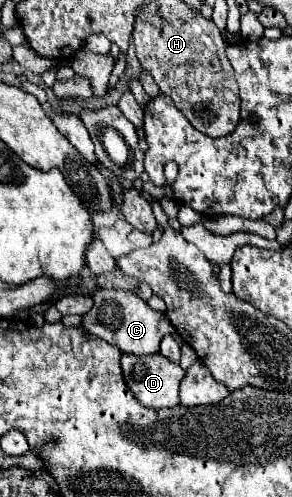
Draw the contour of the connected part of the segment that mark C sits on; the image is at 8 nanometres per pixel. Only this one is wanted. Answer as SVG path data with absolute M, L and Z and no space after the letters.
M97 289L93 293L93 309L83 315L83 327L95 335L105 339L107 343L119 347L123 353L133 355L149 355L159 353L159 343L165 335L173 335L175 327L165 317L165 313L151 309L137 293L117 291L117 289Z

